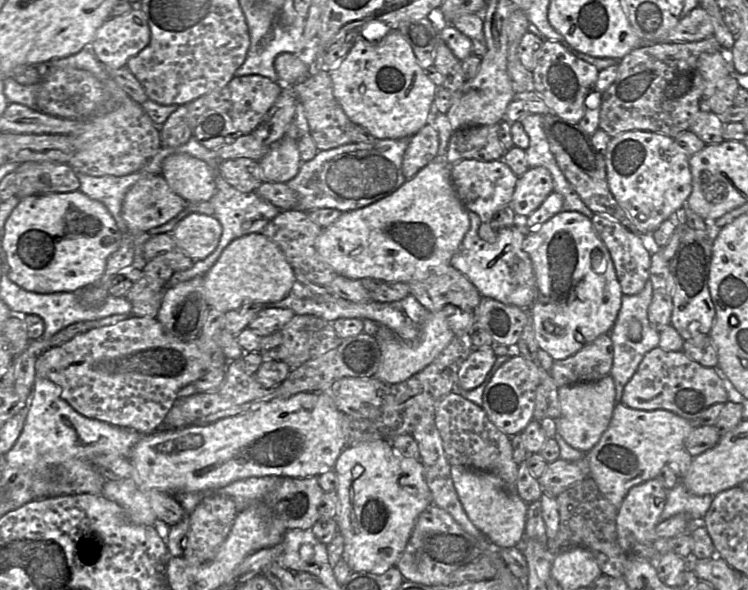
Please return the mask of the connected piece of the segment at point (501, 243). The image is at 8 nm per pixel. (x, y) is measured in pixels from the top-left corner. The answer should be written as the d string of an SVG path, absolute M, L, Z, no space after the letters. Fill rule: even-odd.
M468 211L470 228L465 234L451 264L458 269L478 289L483 297L495 299L507 305L529 309L535 300L536 278L532 261L523 249L523 242L531 229L526 226L527 217L519 217L519 222L511 227L495 228L496 241L489 243L480 238L478 231L482 224L479 215Z

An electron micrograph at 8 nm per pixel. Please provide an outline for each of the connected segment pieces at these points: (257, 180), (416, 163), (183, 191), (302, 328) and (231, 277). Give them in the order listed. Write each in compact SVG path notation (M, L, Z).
M249 158L221 161L218 174L240 192L255 192L263 183L259 162Z
M428 122L420 131L410 138L402 160L402 171L406 179L411 179L437 155L439 135L434 126Z
M172 154L162 162L161 175L187 202L209 201L216 191L216 174L204 161L191 155Z
M295 314L280 332L283 361L291 370L337 348L343 341L332 322L309 314Z
M249 233L234 239L222 251L215 264L204 275L205 299L209 308L226 313L248 303L278 302L290 294L295 281L294 269L289 264L280 247L261 233Z

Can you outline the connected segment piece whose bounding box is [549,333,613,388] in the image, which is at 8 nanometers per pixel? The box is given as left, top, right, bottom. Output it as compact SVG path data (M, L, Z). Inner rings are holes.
M609 333L597 337L572 356L554 361L550 370L558 388L593 382L609 375L613 364L613 344Z

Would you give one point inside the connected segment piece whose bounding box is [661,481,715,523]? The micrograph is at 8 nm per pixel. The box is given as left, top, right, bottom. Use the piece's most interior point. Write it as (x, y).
(679, 500)

